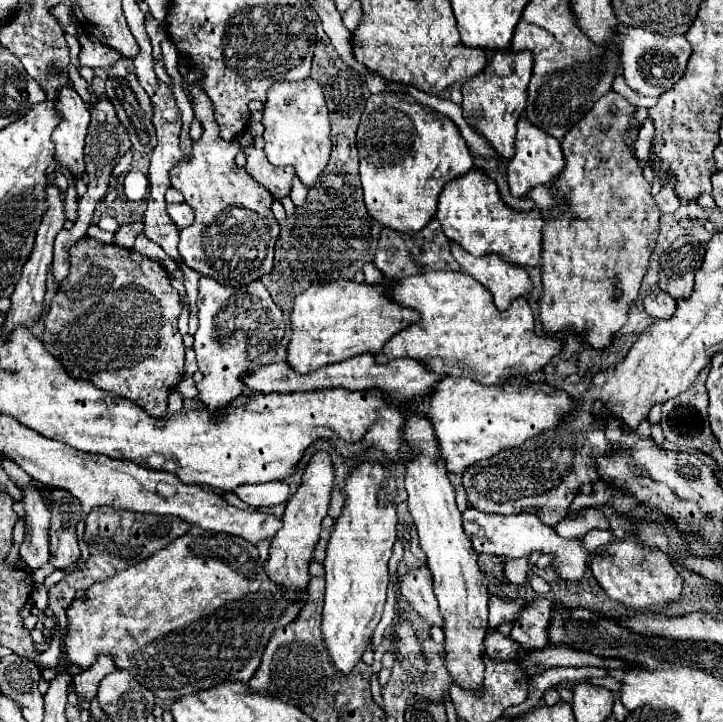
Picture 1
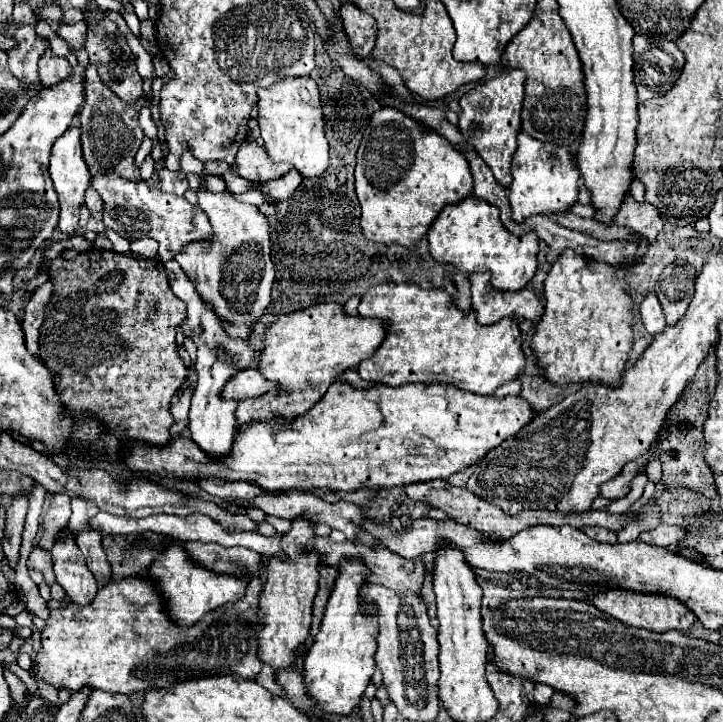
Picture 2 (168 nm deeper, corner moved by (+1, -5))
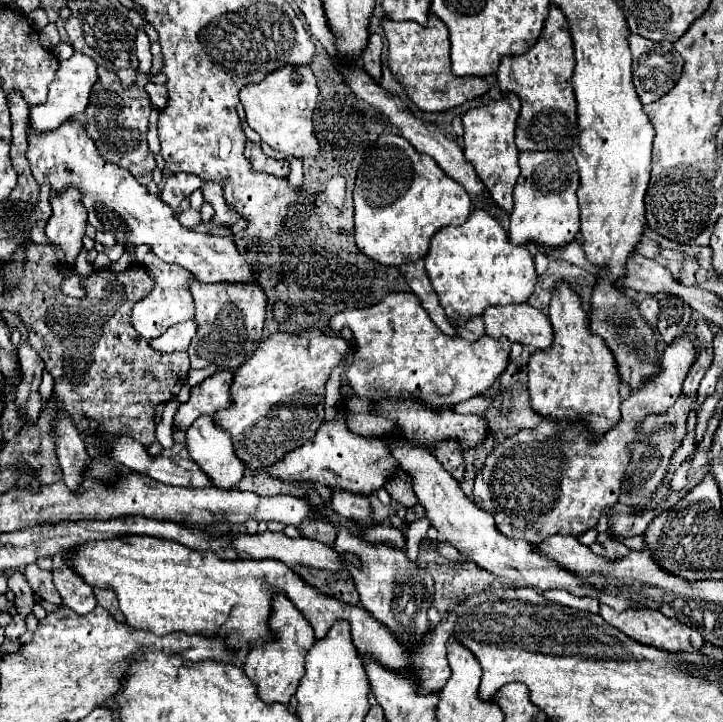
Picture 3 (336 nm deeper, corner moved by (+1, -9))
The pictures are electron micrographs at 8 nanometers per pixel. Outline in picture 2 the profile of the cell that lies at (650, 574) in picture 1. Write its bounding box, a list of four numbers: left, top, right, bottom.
[592,590,696,632]

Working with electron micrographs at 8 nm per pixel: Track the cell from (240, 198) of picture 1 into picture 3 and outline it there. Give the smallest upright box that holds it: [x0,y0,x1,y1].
[188,264,268,370]

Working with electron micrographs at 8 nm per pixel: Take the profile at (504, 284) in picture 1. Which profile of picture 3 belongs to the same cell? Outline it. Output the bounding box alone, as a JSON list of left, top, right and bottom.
[482,302,552,350]

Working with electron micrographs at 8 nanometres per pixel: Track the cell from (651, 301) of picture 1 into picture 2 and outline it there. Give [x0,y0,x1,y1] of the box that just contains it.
[640,294,666,336]

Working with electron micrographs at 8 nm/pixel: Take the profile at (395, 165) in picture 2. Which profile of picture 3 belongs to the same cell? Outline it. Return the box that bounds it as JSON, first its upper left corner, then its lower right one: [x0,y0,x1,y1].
[354,134,472,266]

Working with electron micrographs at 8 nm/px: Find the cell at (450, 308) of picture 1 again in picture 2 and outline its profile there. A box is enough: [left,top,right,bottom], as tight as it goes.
[358,282,526,394]

